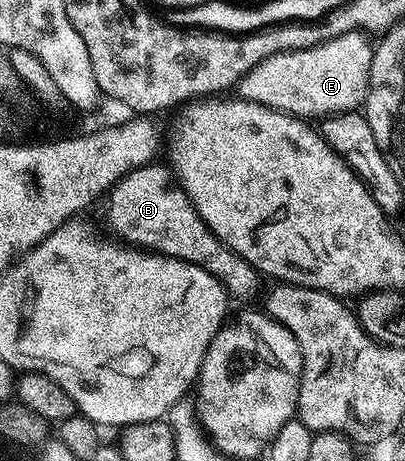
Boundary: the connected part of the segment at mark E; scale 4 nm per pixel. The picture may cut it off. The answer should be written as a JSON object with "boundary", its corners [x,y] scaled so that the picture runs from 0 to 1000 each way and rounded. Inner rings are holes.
{"boundary":[[[899,67],[859,69],[765,104],[679,117],[649,134],[640,134],[640,143],[620,150],[583,182],[583,206],[593,215],[617,217],[691,243],[711,243],[716,252],[746,256],[773,256],[763,252],[805,256],[830,245],[869,243],[889,236],[899,228],[901,206],[911,197],[911,163],[916,161],[916,134],[921,132],[923,98],[916,87],[911,95],[909,85],[914,80]]]}

